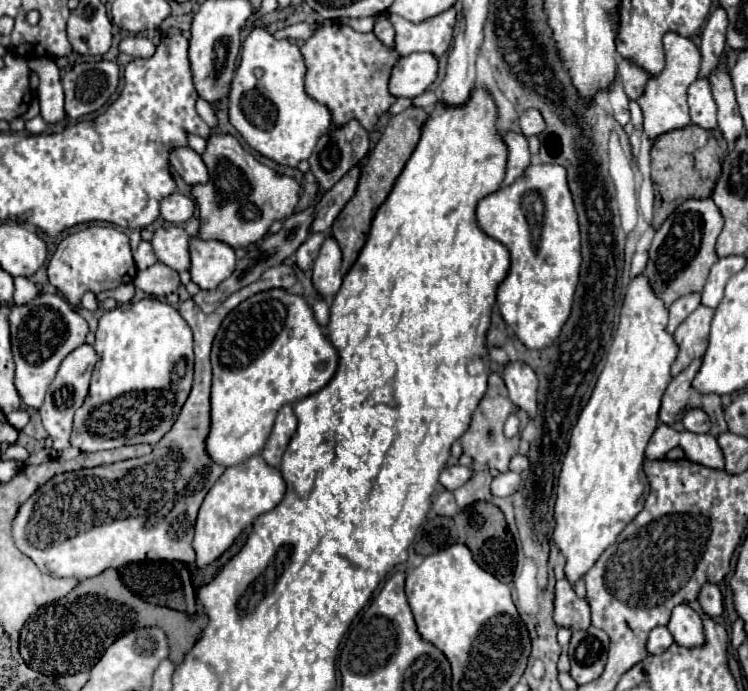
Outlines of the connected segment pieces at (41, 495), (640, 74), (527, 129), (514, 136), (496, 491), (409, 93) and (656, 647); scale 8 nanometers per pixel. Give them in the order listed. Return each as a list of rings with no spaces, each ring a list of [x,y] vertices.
[[[276,265],[240,291],[232,293],[216,311],[202,313],[192,301],[180,303],[178,311],[194,333],[194,387],[184,403],[174,427],[154,445],[152,453],[122,463],[102,465],[54,475],[26,503],[20,505],[12,539],[42,571],[54,577],[74,577],[78,581],[96,577],[110,567],[122,567],[136,561],[196,561],[192,549],[194,523],[202,499],[222,475],[224,467],[214,463],[204,449],[210,429],[210,347],[224,317],[244,299],[268,289],[292,289],[294,269]]]
[[[624,59],[624,61],[618,61],[618,75],[622,79],[622,85],[624,85],[628,99],[636,101],[644,93],[644,87],[648,81],[646,73],[638,65]]]
[[[528,109],[522,117],[520,117],[520,129],[526,137],[532,137],[532,135],[540,135],[544,131],[544,119],[540,115],[538,109]]]
[[[508,131],[504,135],[504,141],[508,145],[508,167],[506,167],[504,185],[512,185],[530,165],[530,151],[528,151],[528,141],[522,133]]]
[[[514,471],[502,473],[492,481],[492,495],[510,497],[518,491],[518,485],[520,485],[520,473],[514,473]]]
[[[412,53],[400,57],[390,75],[390,95],[414,99],[422,95],[436,79],[438,61],[430,53]]]
[[[656,627],[652,633],[650,633],[650,639],[646,643],[646,649],[650,655],[660,655],[664,653],[670,645],[674,643],[674,637],[672,633],[668,631],[668,627]]]

